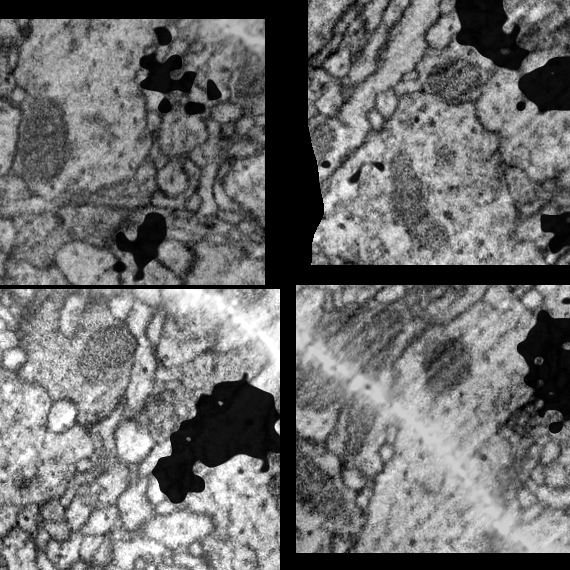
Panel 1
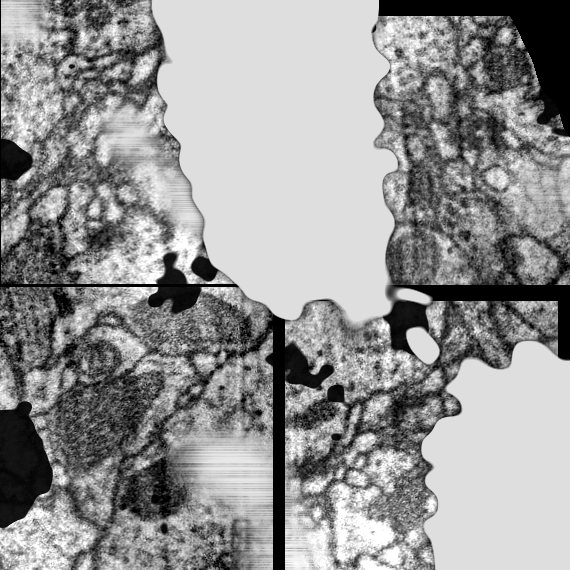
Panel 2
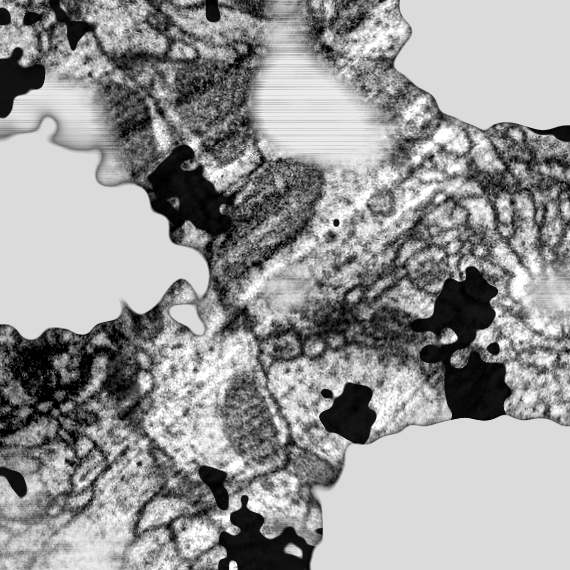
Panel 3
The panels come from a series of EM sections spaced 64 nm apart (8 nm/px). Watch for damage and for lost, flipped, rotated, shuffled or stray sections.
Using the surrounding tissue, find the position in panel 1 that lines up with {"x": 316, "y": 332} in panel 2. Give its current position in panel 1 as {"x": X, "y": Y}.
{"x": 59, "y": 68}

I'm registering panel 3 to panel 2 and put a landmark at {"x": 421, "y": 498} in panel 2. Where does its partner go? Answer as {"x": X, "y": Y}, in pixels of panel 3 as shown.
{"x": 23, "y": 376}

